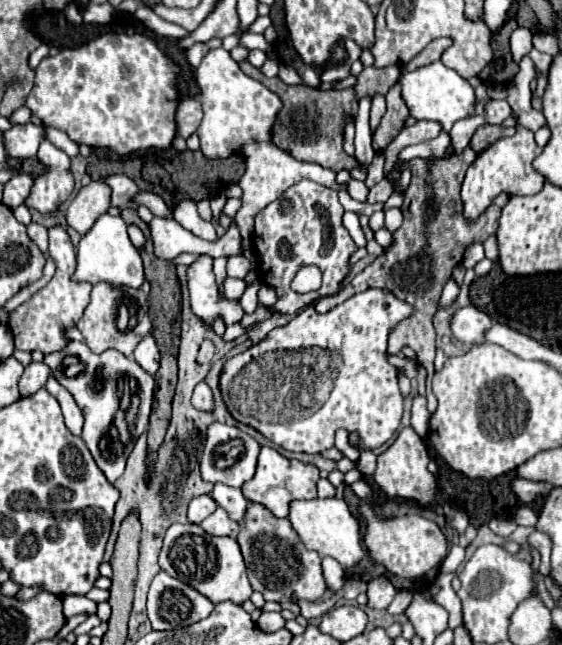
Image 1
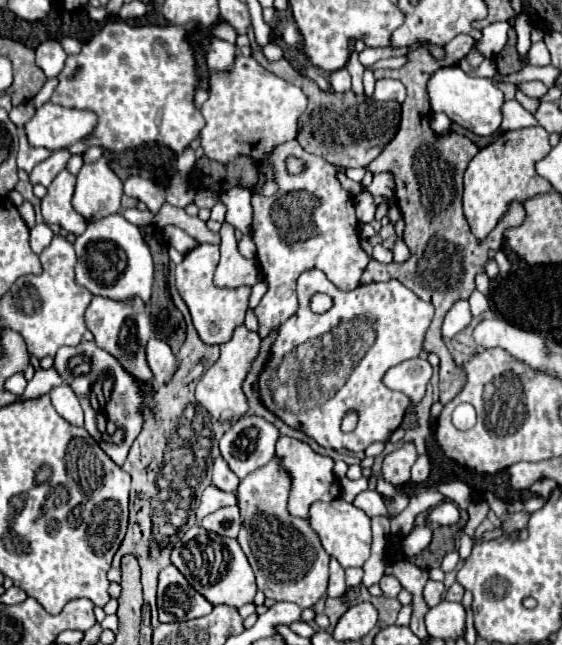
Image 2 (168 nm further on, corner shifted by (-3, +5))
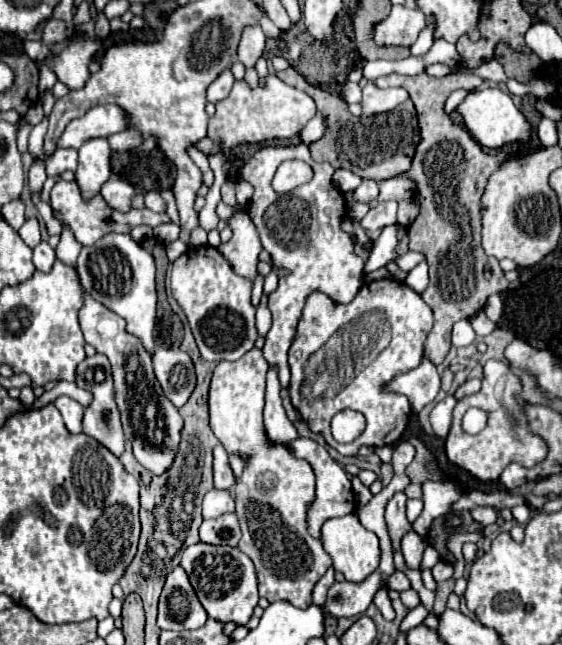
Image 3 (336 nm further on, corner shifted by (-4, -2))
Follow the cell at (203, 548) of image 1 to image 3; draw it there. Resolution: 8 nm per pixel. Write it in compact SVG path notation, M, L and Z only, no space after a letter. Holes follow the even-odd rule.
M200 541L182 551L180 565L186 575L190 575L190 583L208 617L222 623L236 621L238 625L246 625L250 621L252 611L258 605L258 591L254 565L248 555L244 555L238 547L214 547Z

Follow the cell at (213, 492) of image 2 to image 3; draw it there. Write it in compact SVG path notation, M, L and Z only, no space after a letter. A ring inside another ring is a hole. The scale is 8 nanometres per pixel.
M212 489L204 495L204 501L202 501L204 519L214 519L214 517L220 517L222 513L230 513L230 511L234 511L234 499L228 491Z

